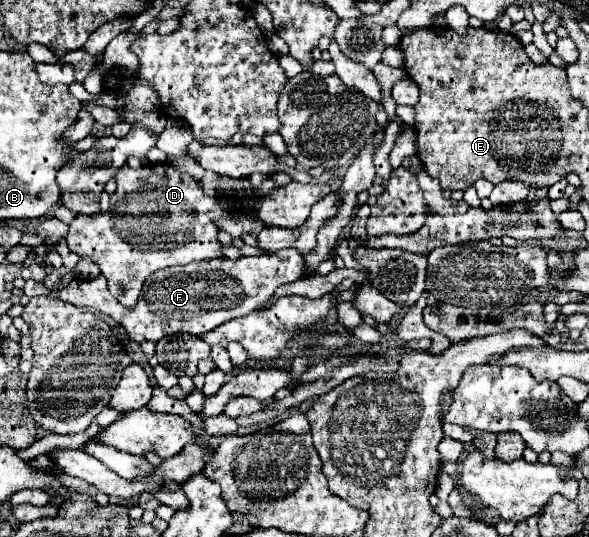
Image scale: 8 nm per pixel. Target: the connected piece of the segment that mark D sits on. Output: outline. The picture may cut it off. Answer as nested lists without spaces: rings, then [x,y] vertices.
[[[124,164],[124,168],[116,170],[116,184],[118,188],[112,194],[110,210],[92,216],[76,216],[68,228],[66,242],[72,252],[78,256],[88,256],[100,266],[104,278],[108,280],[108,288],[118,302],[128,308],[134,306],[146,278],[160,268],[222,256],[222,244],[218,240],[220,228],[214,224],[214,220],[230,216],[230,200],[208,196],[200,182],[174,170],[170,164],[146,164],[140,168],[130,168]]]

